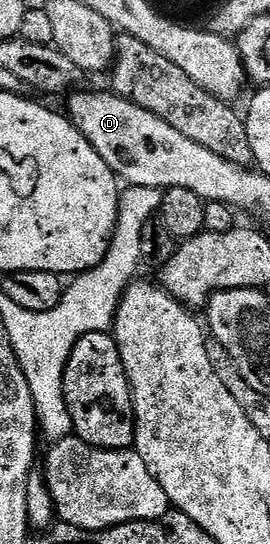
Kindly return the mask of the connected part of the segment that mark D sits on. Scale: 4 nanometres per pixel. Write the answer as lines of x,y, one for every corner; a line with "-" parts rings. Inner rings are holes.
113,91
76,93
68,101
67,112
82,136
125,182
153,185
165,191
188,188
208,203
216,197
228,197
224,193
224,176
232,173
234,162
191,141
159,112
140,105
143,104

